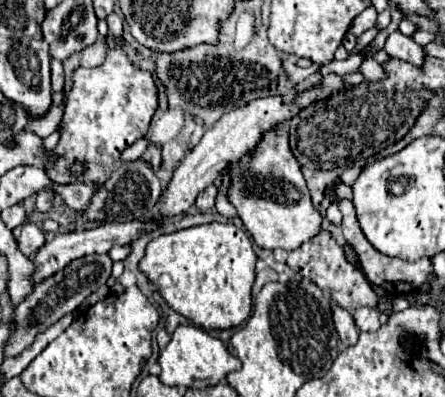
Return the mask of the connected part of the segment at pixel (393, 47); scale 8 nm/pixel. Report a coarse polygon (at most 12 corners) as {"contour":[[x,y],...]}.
{"contour":[[399,30],[389,34],[385,52],[391,58],[421,66],[425,52]]}

